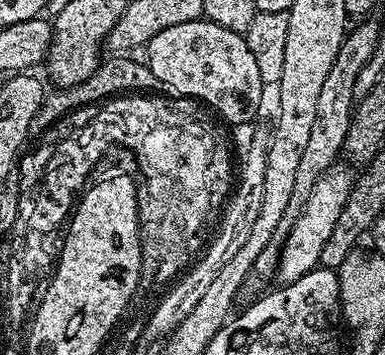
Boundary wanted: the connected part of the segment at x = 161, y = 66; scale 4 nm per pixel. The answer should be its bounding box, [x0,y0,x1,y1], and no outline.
[145,19,265,124]

